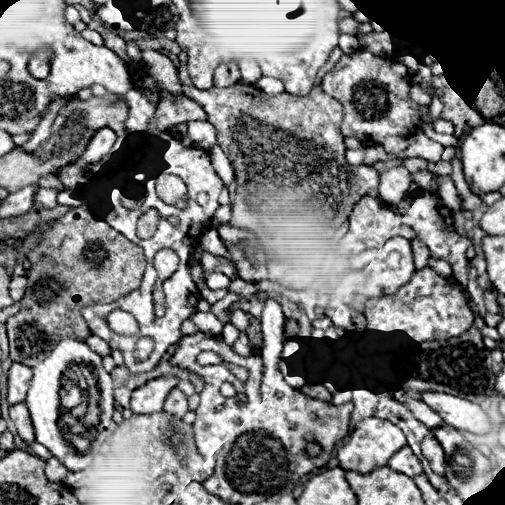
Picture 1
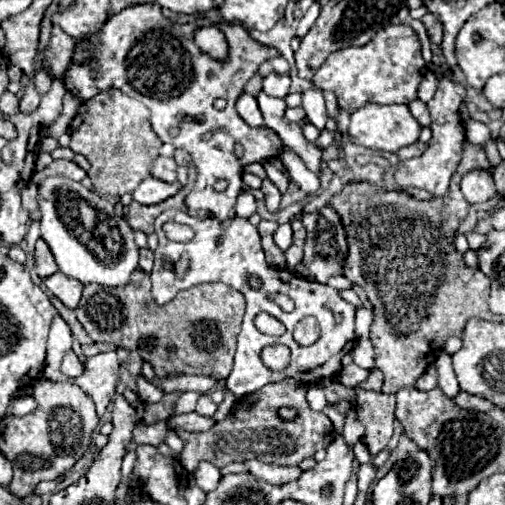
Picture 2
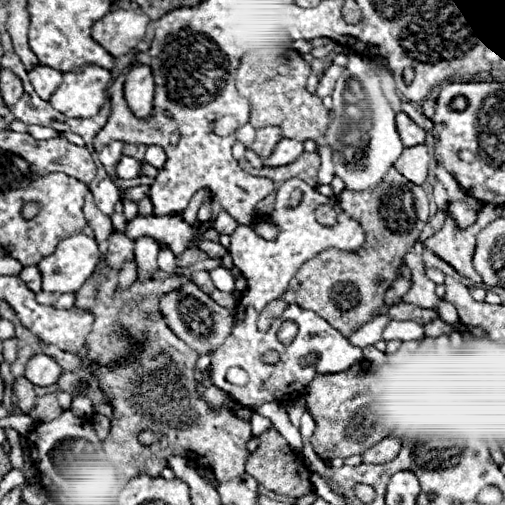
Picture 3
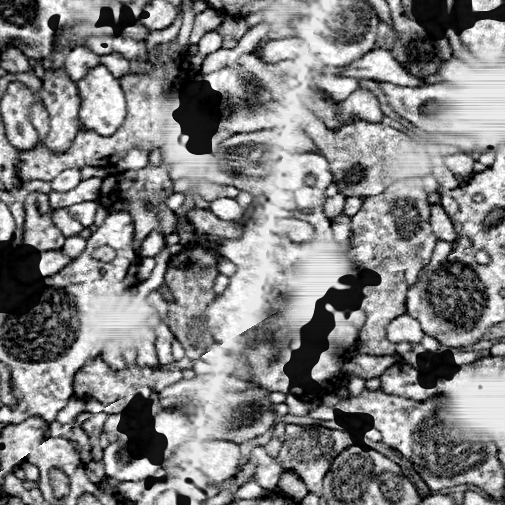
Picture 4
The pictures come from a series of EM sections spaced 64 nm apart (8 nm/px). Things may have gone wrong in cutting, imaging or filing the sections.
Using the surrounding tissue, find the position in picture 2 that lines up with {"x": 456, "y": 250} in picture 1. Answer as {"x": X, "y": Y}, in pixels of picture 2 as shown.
{"x": 448, "y": 94}

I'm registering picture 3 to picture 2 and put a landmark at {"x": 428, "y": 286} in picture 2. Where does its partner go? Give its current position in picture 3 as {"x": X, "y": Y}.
{"x": 149, "y": 412}

